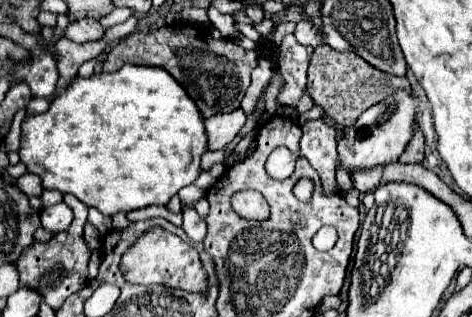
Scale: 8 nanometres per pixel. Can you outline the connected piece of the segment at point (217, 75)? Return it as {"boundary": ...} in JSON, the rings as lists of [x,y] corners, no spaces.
{"boundary":[[[173,24],[153,32],[133,32],[119,40],[109,50],[103,72],[117,72],[127,62],[165,68],[195,100],[201,114],[209,118],[217,112],[231,112],[239,108],[245,90],[251,84],[251,72],[259,64],[259,56],[255,50],[245,50],[233,40],[215,40],[205,26]]]}

